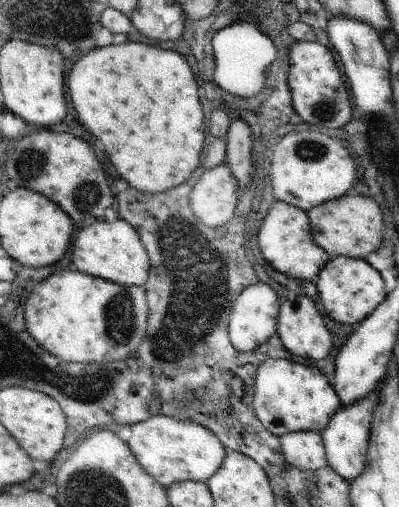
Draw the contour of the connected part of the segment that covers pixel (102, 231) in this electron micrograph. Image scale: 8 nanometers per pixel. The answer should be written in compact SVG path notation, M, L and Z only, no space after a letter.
M119 218L112 223L103 219L98 220L91 227L83 228L77 233L72 242L71 262L74 263L77 271L118 285L145 286L150 271L148 253L140 241L140 235L124 219Z

